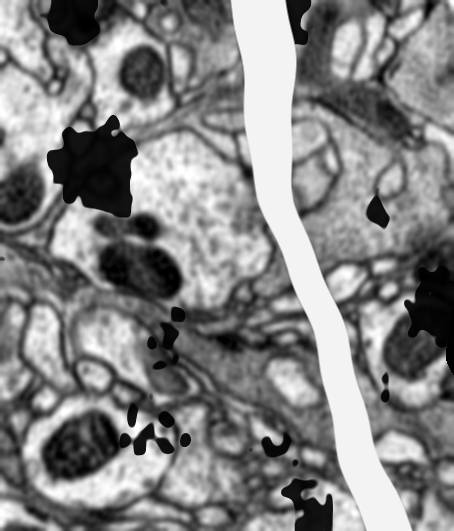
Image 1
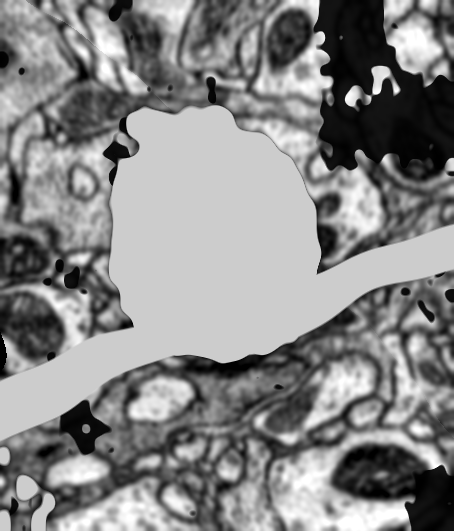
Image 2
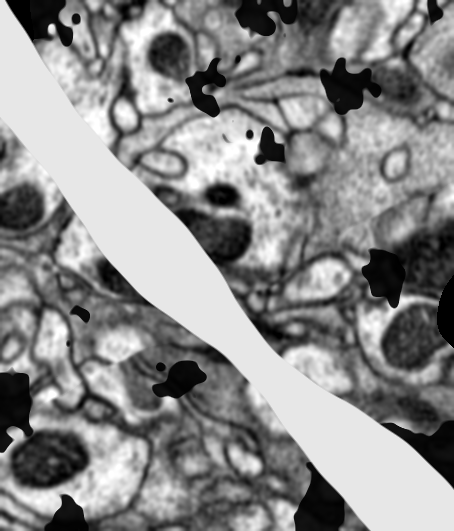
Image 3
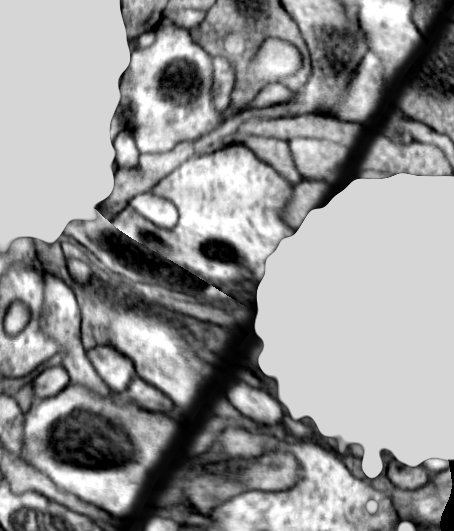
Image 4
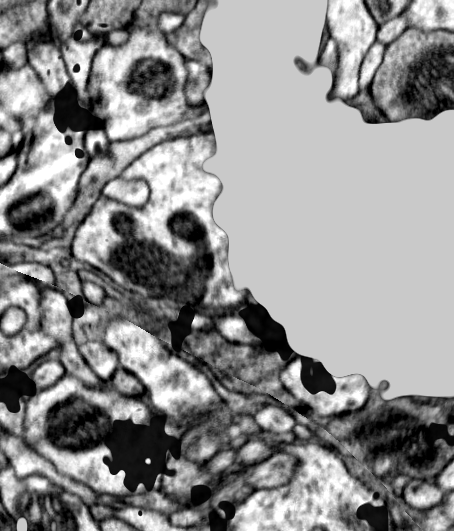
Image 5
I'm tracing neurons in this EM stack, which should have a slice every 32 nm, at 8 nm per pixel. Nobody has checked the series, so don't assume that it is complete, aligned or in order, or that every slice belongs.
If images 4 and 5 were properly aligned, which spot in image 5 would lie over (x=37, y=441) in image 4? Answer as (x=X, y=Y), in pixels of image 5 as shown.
(x=40, y=426)

